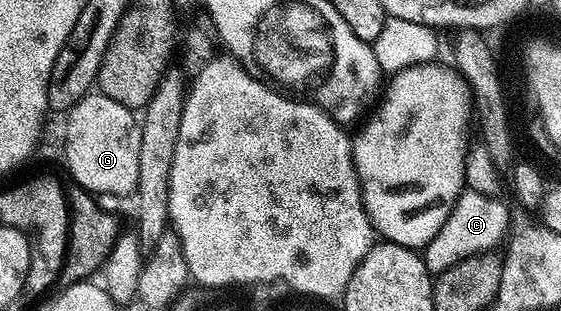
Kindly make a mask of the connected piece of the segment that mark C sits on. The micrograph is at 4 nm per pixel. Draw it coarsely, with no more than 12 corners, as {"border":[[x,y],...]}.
{"border":[[467,190],[423,250],[439,275],[506,237],[502,199]]}

